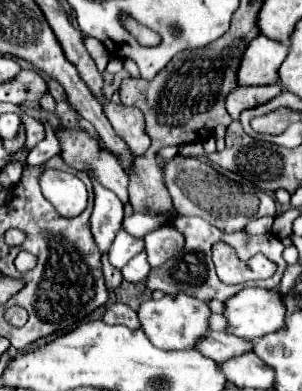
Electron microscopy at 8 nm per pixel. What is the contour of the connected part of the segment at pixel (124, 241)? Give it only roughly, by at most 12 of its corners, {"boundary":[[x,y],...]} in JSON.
{"boundary":[[120,230],[108,260],[122,270],[144,248],[144,240]]}

